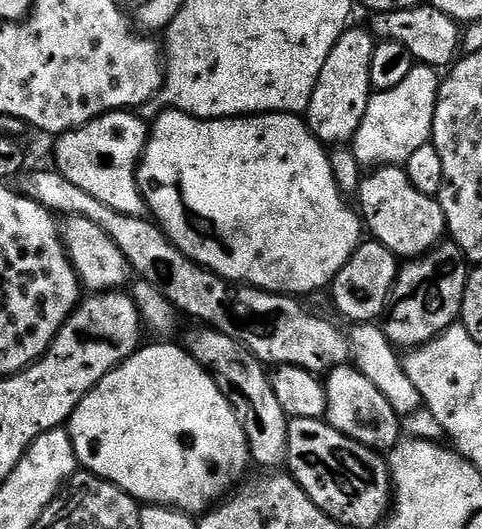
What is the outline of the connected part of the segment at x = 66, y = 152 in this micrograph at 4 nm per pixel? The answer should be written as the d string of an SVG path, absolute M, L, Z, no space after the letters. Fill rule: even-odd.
M117 109L114 113L105 113L96 117L91 123L87 123L78 129L72 129L60 134L56 138L57 146L53 149L53 157L57 172L75 183L75 187L83 187L87 195L99 199L99 203L107 203L107 207L115 207L115 211L121 211L123 215L146 216L145 200L137 186L137 167L141 163L141 157L145 153L145 145L149 142L150 126L133 111Z

